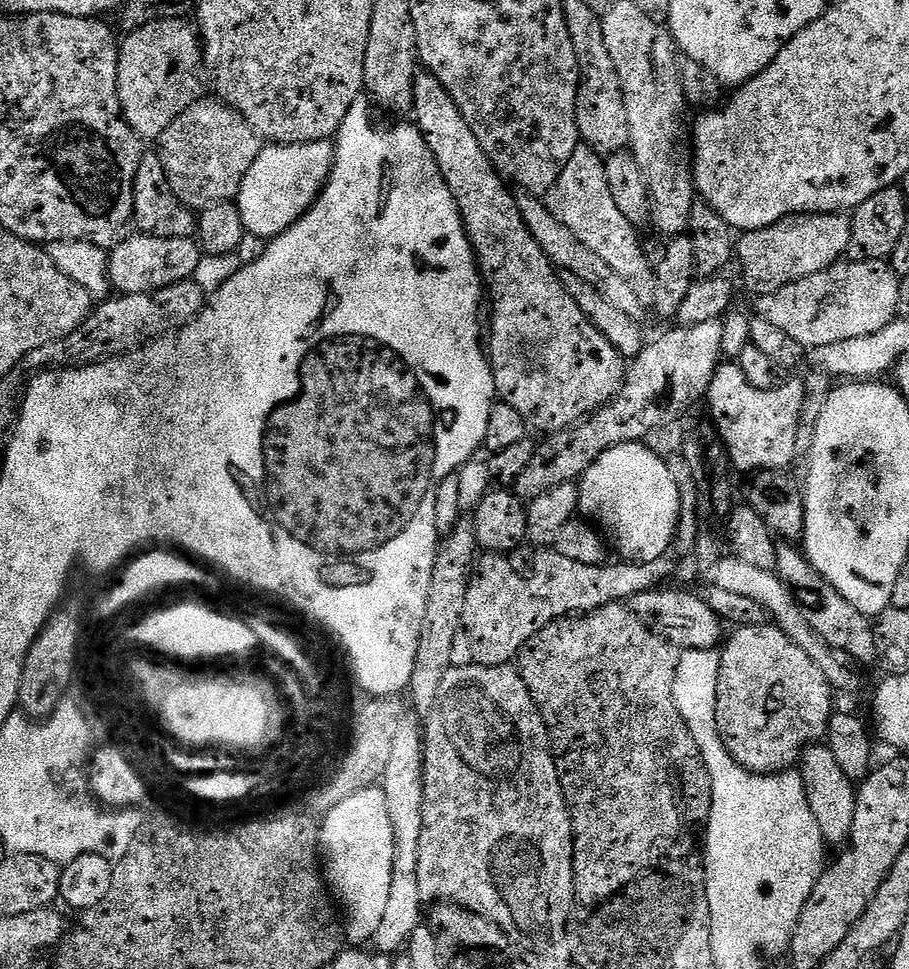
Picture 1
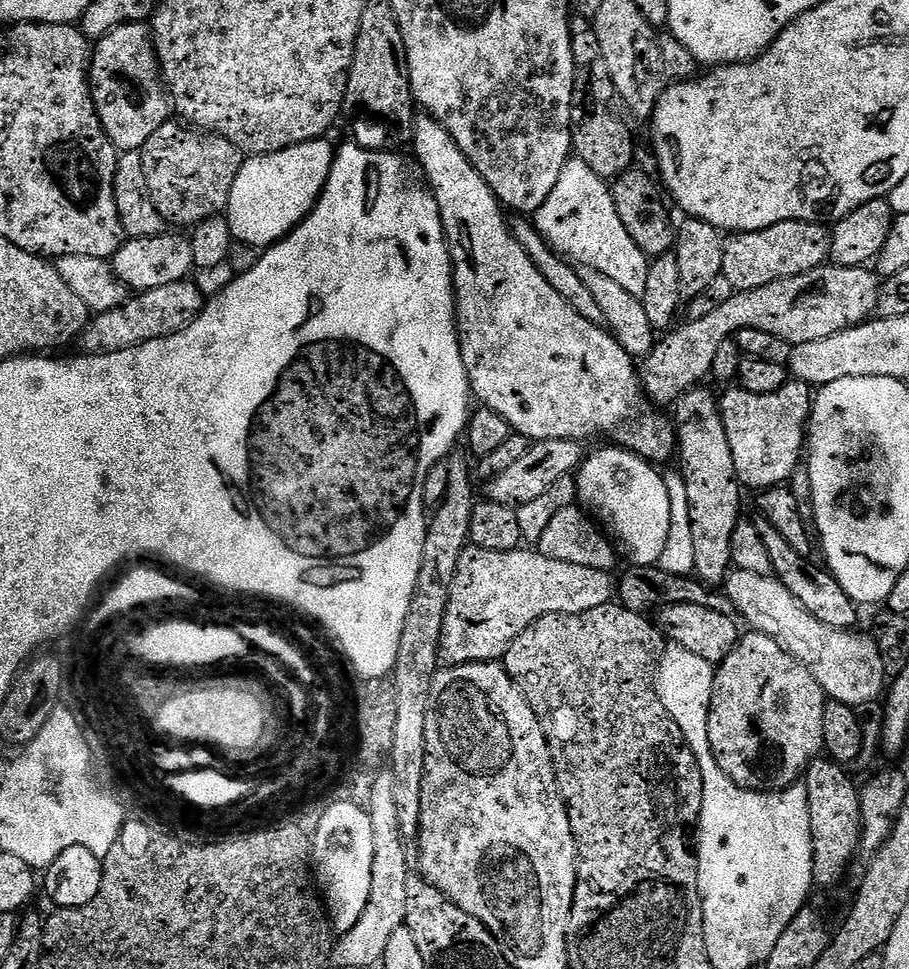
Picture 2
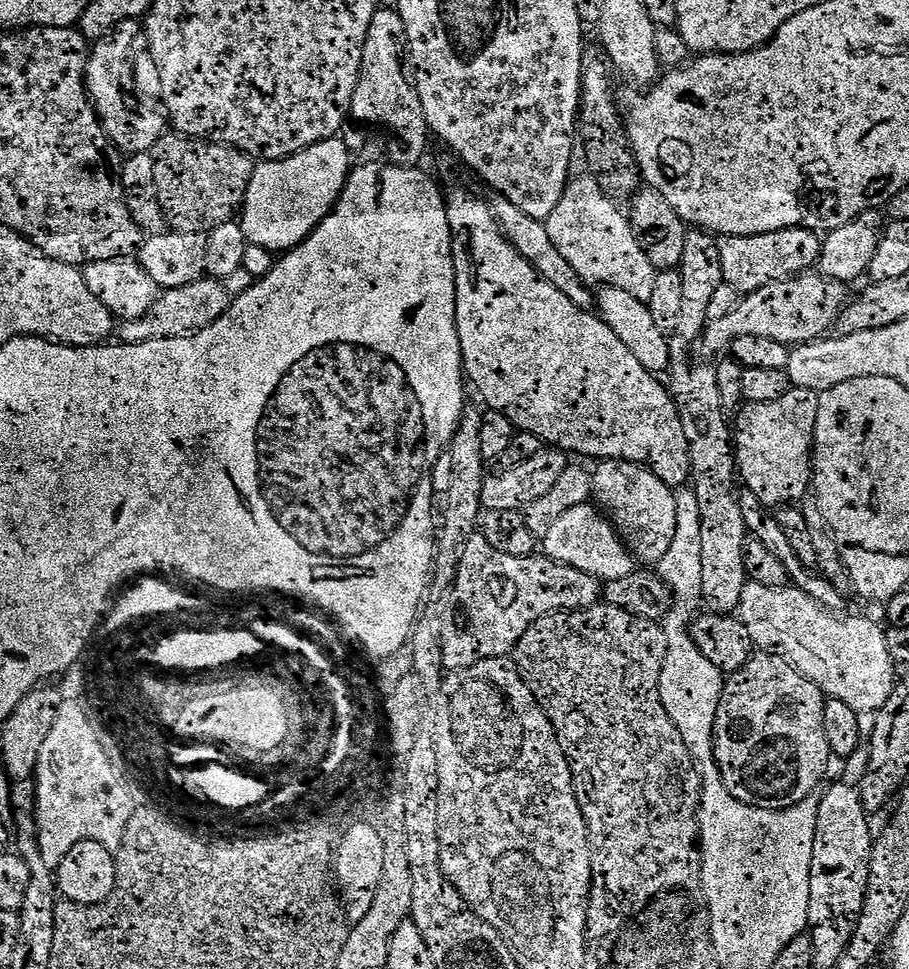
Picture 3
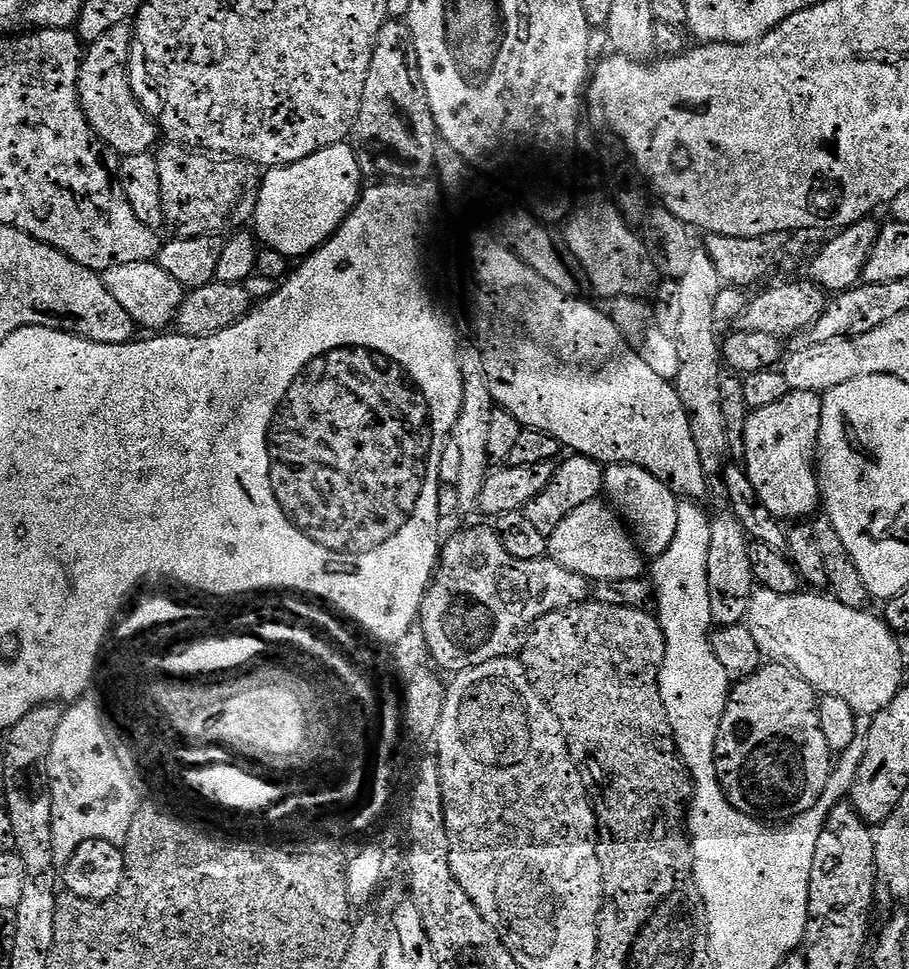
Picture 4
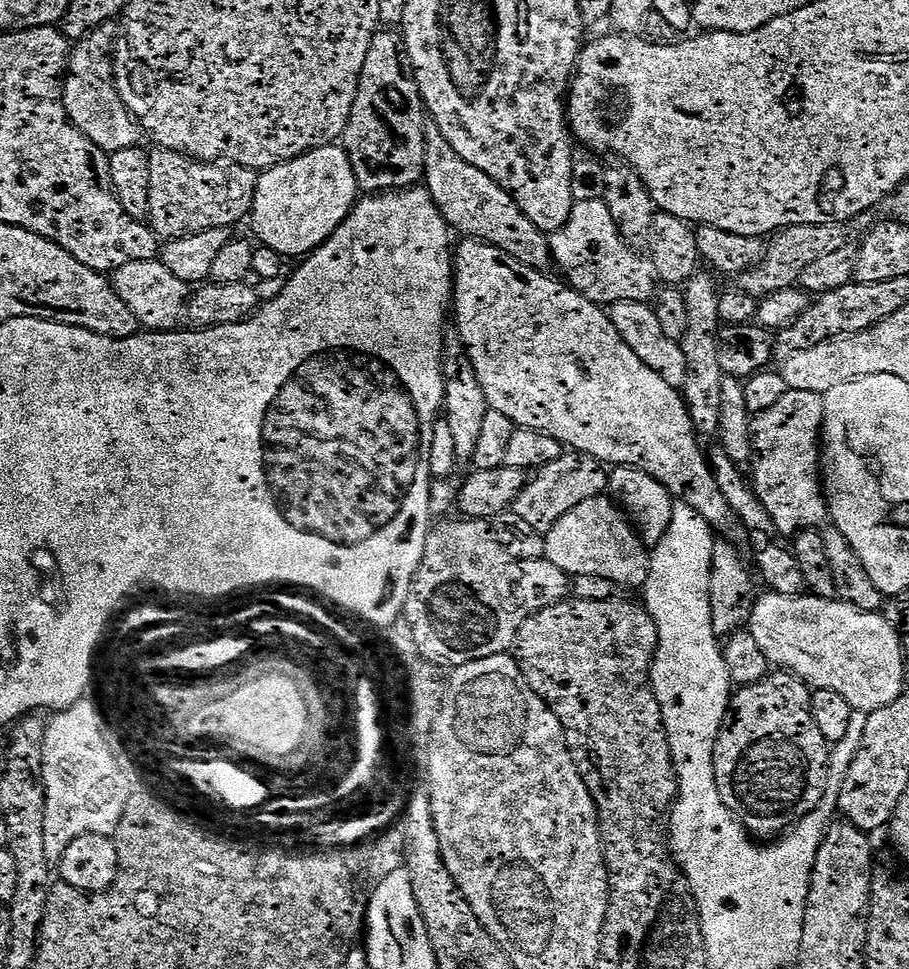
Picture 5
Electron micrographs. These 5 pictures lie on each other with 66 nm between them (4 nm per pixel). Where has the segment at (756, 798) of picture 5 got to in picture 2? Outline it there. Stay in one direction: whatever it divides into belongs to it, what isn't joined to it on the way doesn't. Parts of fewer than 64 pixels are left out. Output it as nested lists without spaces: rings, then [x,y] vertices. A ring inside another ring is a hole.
[[[755,630],[749,631],[747,634],[749,636],[744,634],[739,637],[732,653],[730,653],[725,660],[721,661],[715,669],[716,677],[714,678],[714,686],[712,687],[712,709],[708,715],[708,737],[710,738],[710,749],[714,753],[716,761],[719,762],[720,769],[738,785],[747,786],[753,790],[759,789],[764,785],[791,786],[797,783],[797,781],[805,775],[808,770],[808,765],[824,752],[822,718],[824,717],[826,697],[822,690],[822,686],[818,686],[814,674],[810,674],[808,667],[806,667],[802,662],[798,662],[794,659],[777,640]]]

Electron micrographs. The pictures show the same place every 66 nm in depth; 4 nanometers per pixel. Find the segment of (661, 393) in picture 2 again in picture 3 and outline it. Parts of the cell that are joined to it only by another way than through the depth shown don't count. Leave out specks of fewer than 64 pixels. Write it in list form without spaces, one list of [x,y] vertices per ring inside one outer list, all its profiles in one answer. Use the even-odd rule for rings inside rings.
[[[801,274],[788,280],[776,280],[747,293],[731,311],[721,311],[715,318],[709,319],[698,348],[708,356],[719,357],[727,353],[738,338],[771,338],[773,342],[789,346],[823,340],[835,329],[836,319],[843,312],[844,305],[849,303],[848,292],[849,285],[819,274]]]

